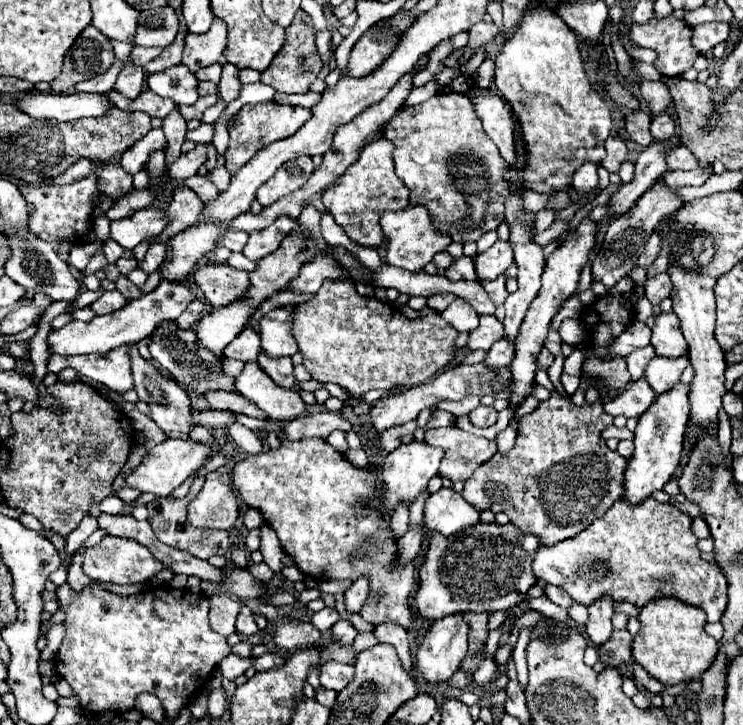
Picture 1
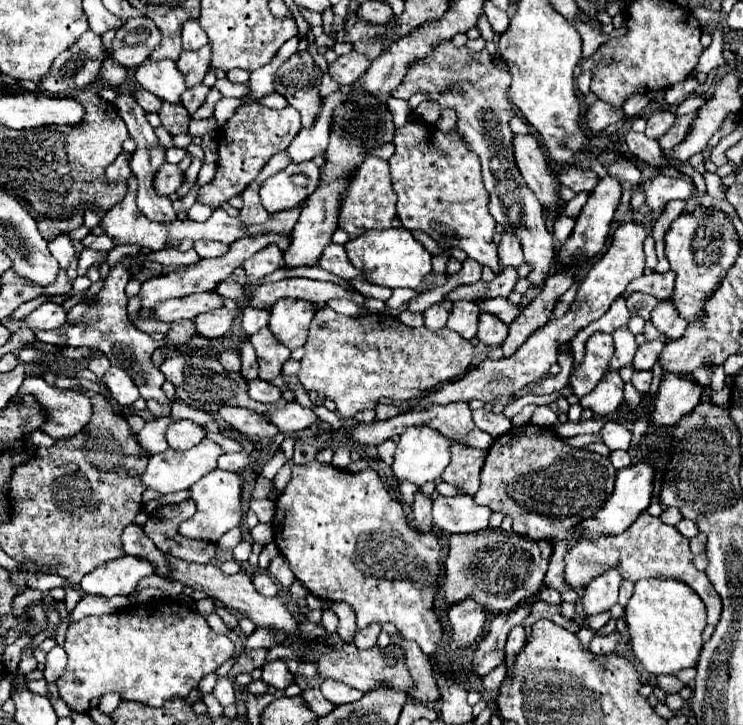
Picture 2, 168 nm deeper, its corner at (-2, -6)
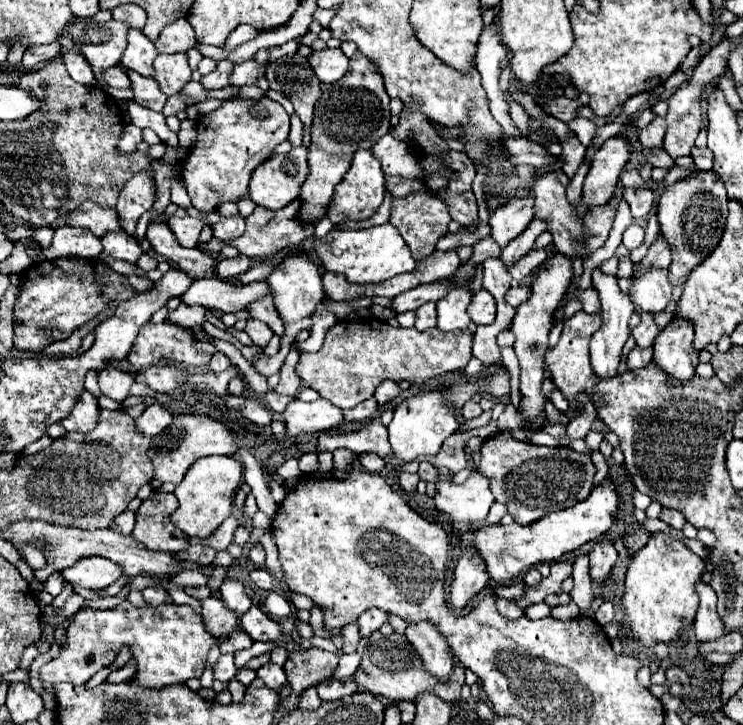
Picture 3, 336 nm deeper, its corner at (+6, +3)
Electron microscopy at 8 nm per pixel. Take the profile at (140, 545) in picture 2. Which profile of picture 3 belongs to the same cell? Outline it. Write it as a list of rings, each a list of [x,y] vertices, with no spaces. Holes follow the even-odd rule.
[[[132,511],[120,513],[120,515],[112,521],[110,529],[114,529],[116,533],[122,533],[122,535],[130,535],[132,529],[134,529],[134,513],[132,513]]]

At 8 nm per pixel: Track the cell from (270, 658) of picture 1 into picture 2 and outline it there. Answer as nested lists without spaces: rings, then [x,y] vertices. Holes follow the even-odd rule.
[[[274,660],[274,662],[268,662],[266,666],[262,666],[262,680],[278,690],[284,690],[286,686],[290,686],[294,682],[294,676],[288,672],[288,668],[284,666],[282,660]]]

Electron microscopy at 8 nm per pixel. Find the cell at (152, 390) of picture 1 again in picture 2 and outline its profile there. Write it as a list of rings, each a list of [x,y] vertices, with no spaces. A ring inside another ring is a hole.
[[[164,248],[158,252],[150,252],[146,256],[128,256],[124,258],[120,264],[116,264],[108,276],[104,278],[104,288],[96,294],[94,300],[90,302],[80,302],[76,304],[66,318],[66,324],[56,328],[56,330],[38,330],[34,332],[38,340],[48,342],[48,344],[56,344],[56,346],[90,346],[90,348],[100,348],[102,352],[106,352],[106,356],[110,358],[112,366],[118,366],[122,370],[128,372],[128,376],[134,380],[134,384],[138,386],[140,394],[144,400],[156,400],[162,406],[172,408],[172,400],[164,394],[162,384],[164,384],[164,376],[160,372],[160,368],[156,368],[150,360],[152,352],[162,346],[164,342],[154,340],[152,336],[136,330],[130,320],[128,320],[128,312],[126,312],[126,304],[128,304],[128,296],[124,292],[126,282],[130,280],[130,272],[128,268],[134,264],[142,264],[142,260],[154,260],[160,262],[162,266],[170,268],[170,266],[188,266],[188,264],[196,264],[200,260],[200,256],[196,254],[196,250],[188,250],[188,252],[180,252],[176,248]]]

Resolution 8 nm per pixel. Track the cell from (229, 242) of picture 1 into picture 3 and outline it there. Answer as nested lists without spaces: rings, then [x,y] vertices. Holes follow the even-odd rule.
[[[170,217],[168,225],[170,225],[170,229],[174,229],[174,237],[178,237],[178,243],[182,247],[196,247],[202,225],[206,225],[206,223],[202,219],[194,219],[194,217],[184,217],[184,219]]]

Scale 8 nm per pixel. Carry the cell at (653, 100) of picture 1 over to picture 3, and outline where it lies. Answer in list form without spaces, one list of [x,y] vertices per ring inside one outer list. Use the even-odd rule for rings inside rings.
[[[654,117],[654,121],[640,131],[640,143],[646,149],[658,149],[662,147],[664,133],[666,133],[666,121],[662,117]]]

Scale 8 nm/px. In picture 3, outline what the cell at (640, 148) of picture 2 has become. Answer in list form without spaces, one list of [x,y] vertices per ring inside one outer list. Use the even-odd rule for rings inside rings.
[[[642,149],[642,155],[652,167],[662,167],[662,169],[674,167],[672,157],[664,149]]]

